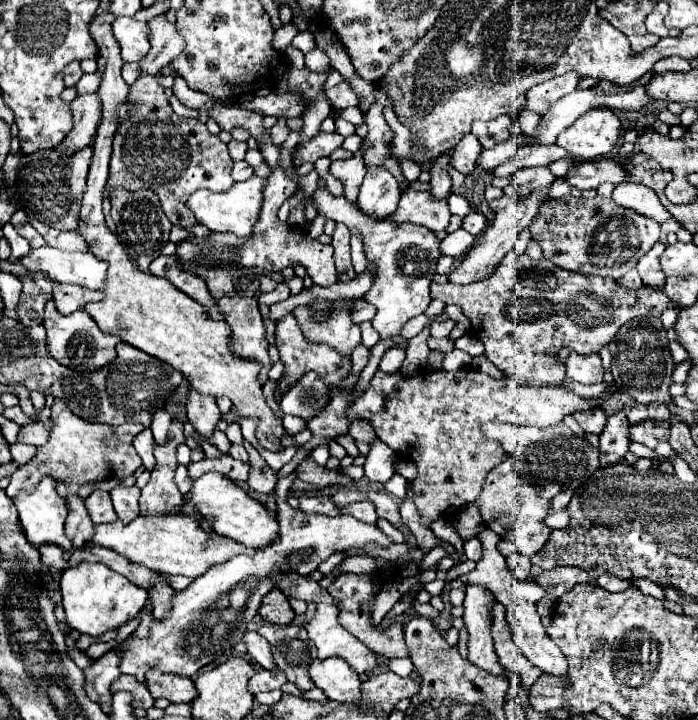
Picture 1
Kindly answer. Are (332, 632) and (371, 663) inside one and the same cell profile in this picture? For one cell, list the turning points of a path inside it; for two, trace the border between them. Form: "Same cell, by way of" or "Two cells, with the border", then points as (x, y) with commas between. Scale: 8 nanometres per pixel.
Same cell, by way of (351, 655)

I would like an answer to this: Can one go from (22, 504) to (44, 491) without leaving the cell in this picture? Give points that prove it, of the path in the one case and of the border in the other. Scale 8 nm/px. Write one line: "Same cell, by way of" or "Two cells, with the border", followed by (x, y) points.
Same cell, by way of (33, 499)

